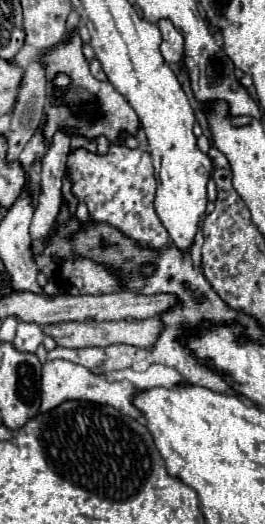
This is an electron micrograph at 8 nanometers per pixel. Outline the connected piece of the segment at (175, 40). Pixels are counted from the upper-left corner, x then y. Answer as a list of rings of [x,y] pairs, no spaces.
[[[166,19],[158,21],[158,29],[162,33],[162,43],[160,43],[160,53],[166,61],[166,65],[170,63],[178,63],[182,59],[182,51],[184,51],[184,37],[174,29],[174,25]]]

